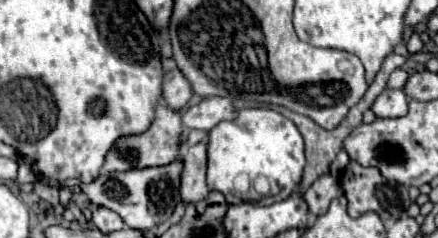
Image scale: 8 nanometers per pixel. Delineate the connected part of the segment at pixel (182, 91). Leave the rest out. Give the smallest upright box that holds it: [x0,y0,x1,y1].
[162,69,194,111]

